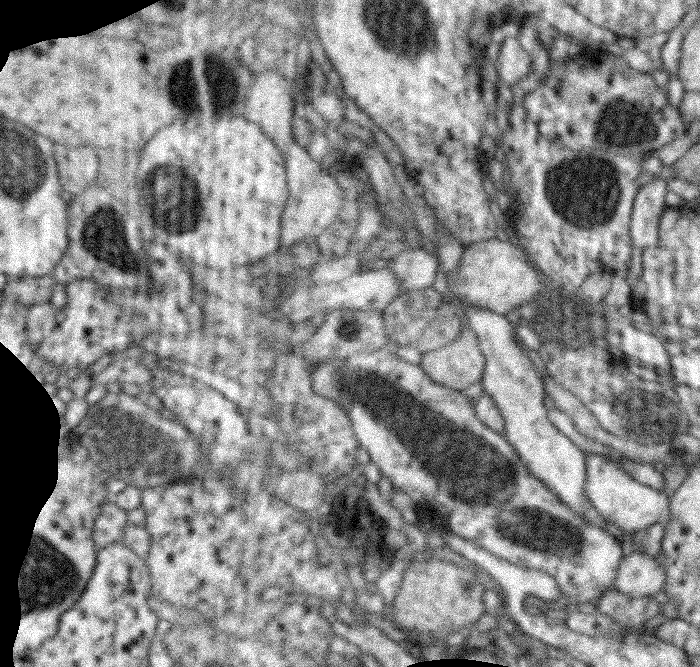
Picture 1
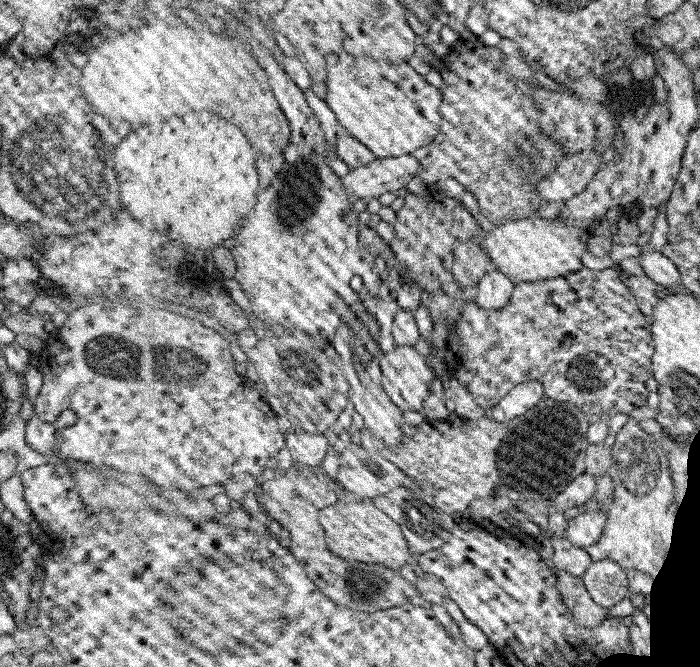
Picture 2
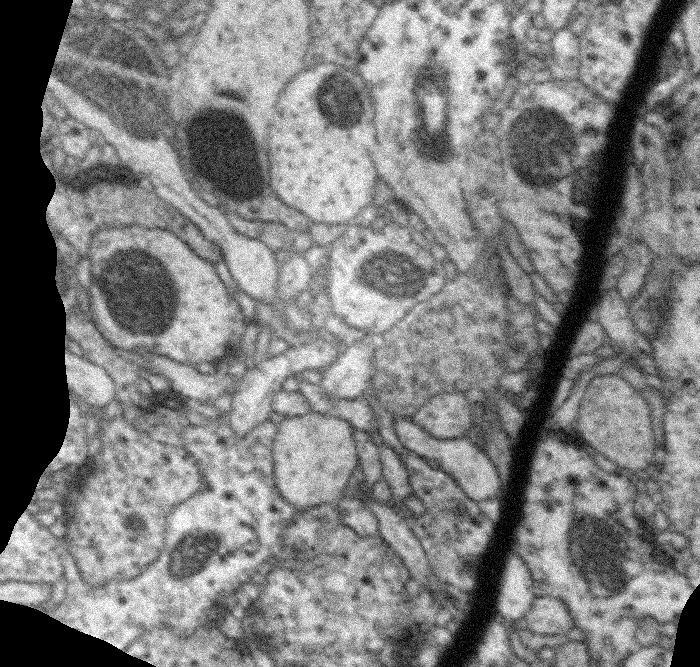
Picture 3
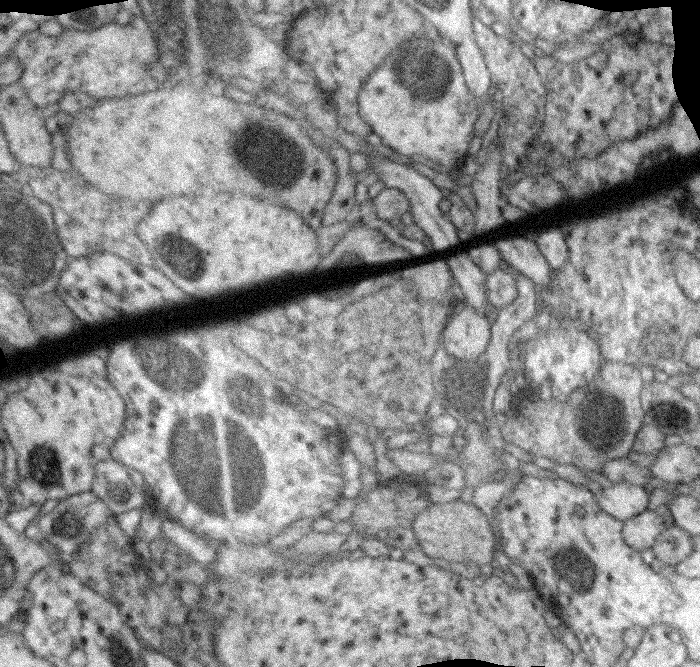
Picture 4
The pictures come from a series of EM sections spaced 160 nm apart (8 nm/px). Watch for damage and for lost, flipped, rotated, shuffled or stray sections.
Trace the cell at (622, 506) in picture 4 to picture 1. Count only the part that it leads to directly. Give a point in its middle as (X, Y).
(636, 508)

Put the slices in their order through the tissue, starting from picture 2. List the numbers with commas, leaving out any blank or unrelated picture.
2, 4, 3, 1

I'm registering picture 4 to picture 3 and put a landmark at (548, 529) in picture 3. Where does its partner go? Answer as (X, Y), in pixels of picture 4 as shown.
(555, 515)

